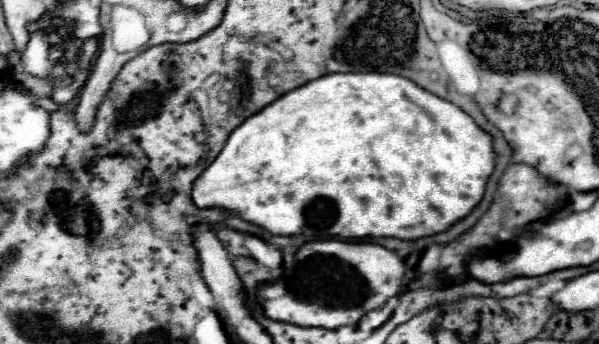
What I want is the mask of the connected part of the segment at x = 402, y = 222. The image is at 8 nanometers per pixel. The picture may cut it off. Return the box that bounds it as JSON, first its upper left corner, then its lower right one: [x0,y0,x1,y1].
[192,72,496,240]

